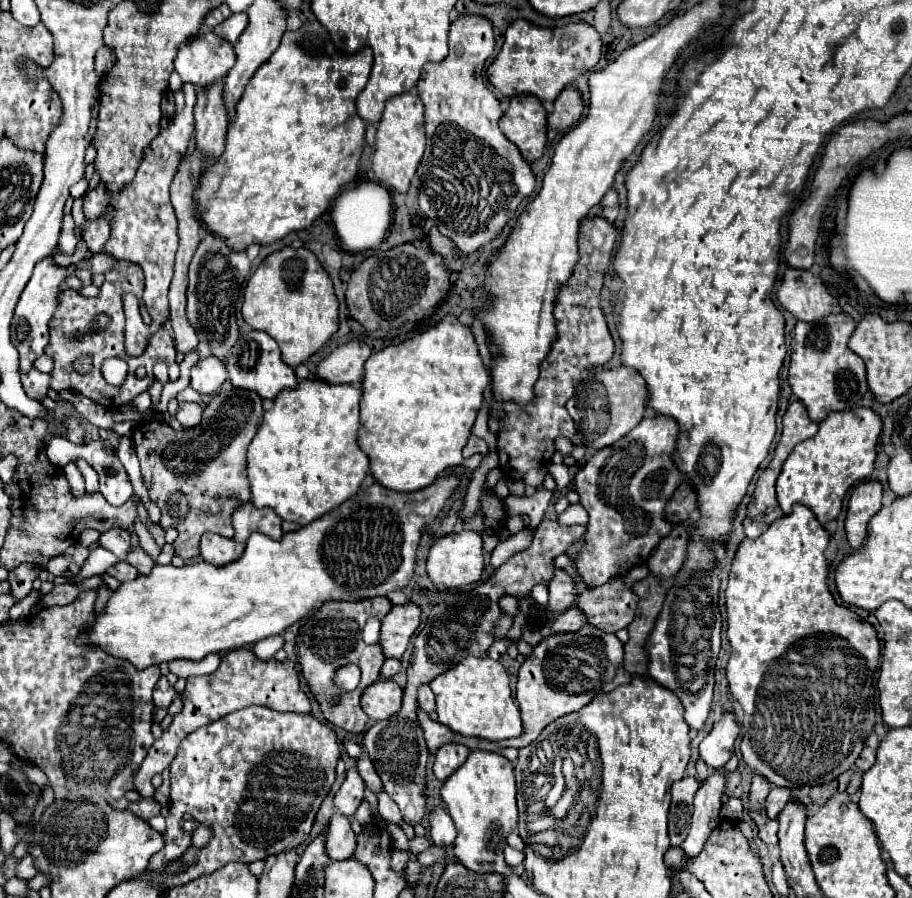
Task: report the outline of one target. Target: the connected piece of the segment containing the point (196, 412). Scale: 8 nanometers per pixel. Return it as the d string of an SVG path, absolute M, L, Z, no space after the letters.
M181 403L177 411L177 421L181 421L183 427L195 427L201 423L201 405L197 403Z

